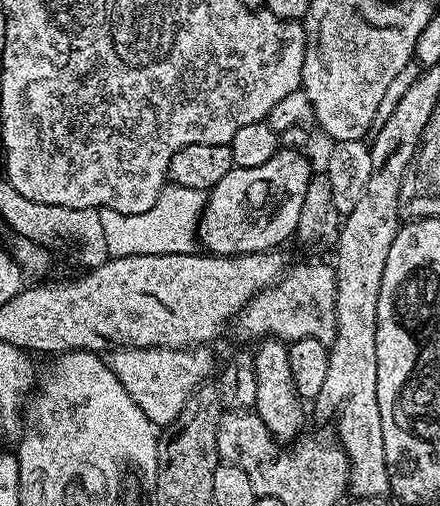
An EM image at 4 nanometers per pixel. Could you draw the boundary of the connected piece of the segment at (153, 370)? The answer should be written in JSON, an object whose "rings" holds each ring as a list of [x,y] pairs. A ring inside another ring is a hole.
{"rings":[[[196,346],[194,348],[124,348],[110,353],[109,363],[117,374],[121,386],[133,398],[141,410],[145,410],[145,418],[149,418],[153,423],[160,426],[170,426],[174,424],[176,418],[181,414],[187,399],[199,388],[199,385],[208,379],[207,376],[216,371],[217,363],[211,357],[212,349],[207,346]]]}

